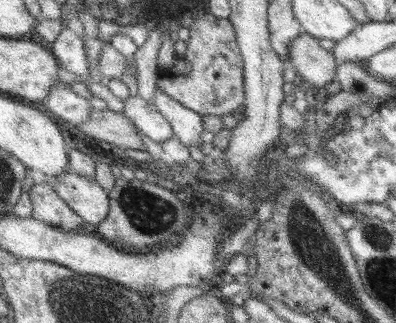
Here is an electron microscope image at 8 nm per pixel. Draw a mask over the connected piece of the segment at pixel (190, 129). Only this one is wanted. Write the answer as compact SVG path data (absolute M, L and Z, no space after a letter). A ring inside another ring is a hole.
M158 88L153 104L156 109L171 123L174 138L185 143L188 147L201 146L200 137L206 130L203 115L196 113L188 106L172 99L162 88Z

